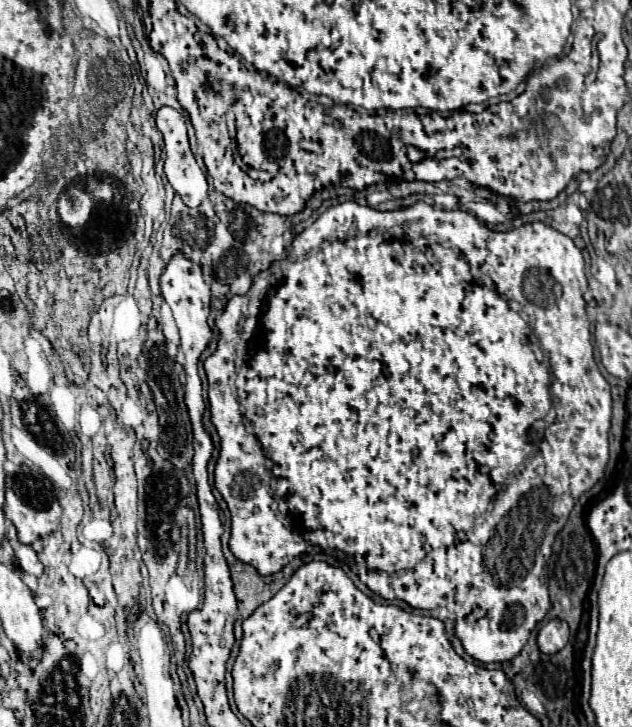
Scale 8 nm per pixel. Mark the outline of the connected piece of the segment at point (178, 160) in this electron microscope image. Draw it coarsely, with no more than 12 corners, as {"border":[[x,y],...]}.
{"border":[[162,107],[165,174],[190,208],[207,198],[207,178],[189,148],[182,115]]}

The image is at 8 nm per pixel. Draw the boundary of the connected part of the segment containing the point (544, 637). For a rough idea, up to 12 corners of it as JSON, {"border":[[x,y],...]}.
{"border":[[549,620],[537,636],[543,654],[559,652],[569,640],[563,620]]}

